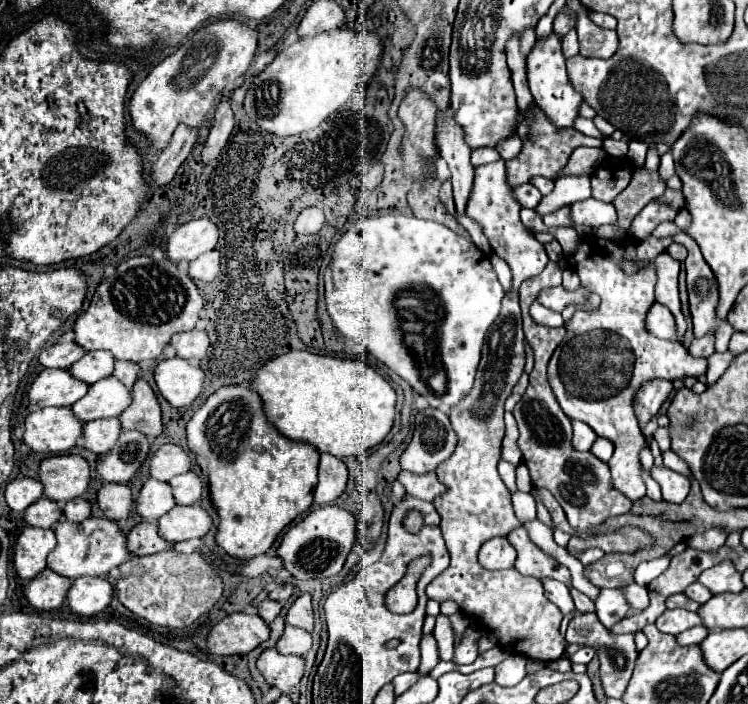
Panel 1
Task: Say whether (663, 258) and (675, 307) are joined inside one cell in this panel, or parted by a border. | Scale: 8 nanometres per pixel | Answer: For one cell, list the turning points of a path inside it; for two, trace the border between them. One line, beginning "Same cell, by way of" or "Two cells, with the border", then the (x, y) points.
Same cell, by way of (668, 283)

